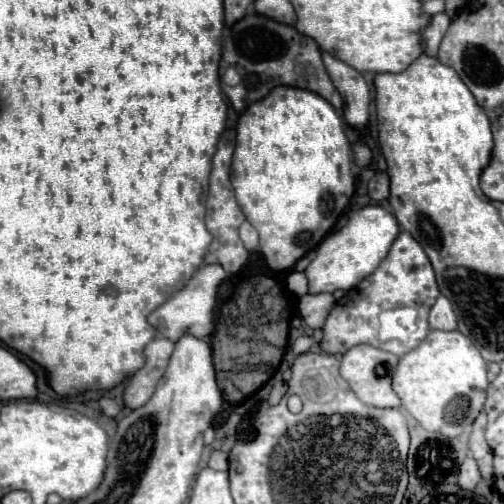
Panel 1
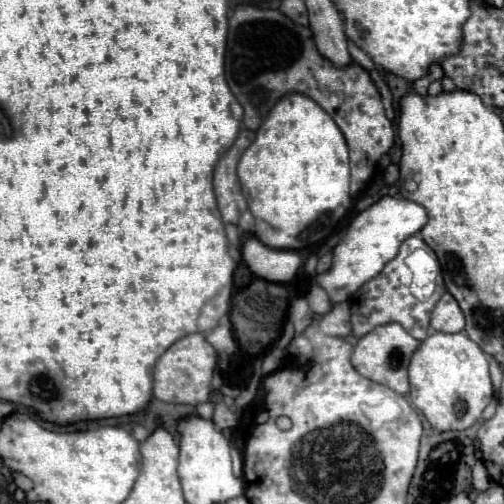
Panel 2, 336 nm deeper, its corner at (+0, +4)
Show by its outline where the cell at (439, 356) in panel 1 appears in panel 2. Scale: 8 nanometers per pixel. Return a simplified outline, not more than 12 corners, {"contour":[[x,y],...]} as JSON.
{"contour":[[431,328],[409,400],[437,430],[471,428],[496,398],[485,352]]}

